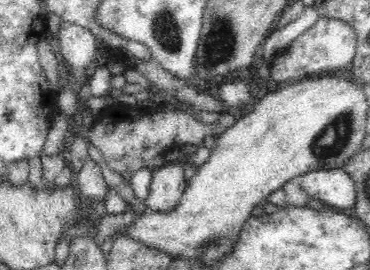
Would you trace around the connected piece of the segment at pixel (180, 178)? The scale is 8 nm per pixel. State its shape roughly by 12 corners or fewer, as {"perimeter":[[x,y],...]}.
{"perimeter":[[183,160],[153,169],[149,210],[170,212],[187,187]]}

